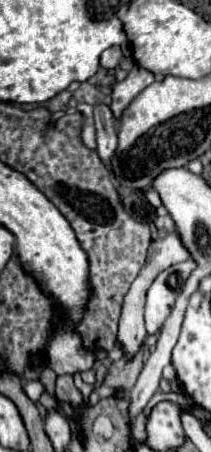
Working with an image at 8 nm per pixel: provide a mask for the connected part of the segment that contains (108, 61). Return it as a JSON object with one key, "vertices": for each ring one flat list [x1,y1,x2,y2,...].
{"vertices":[[109,47,101,53,101,67,111,69,121,63,121,49,119,47]]}

